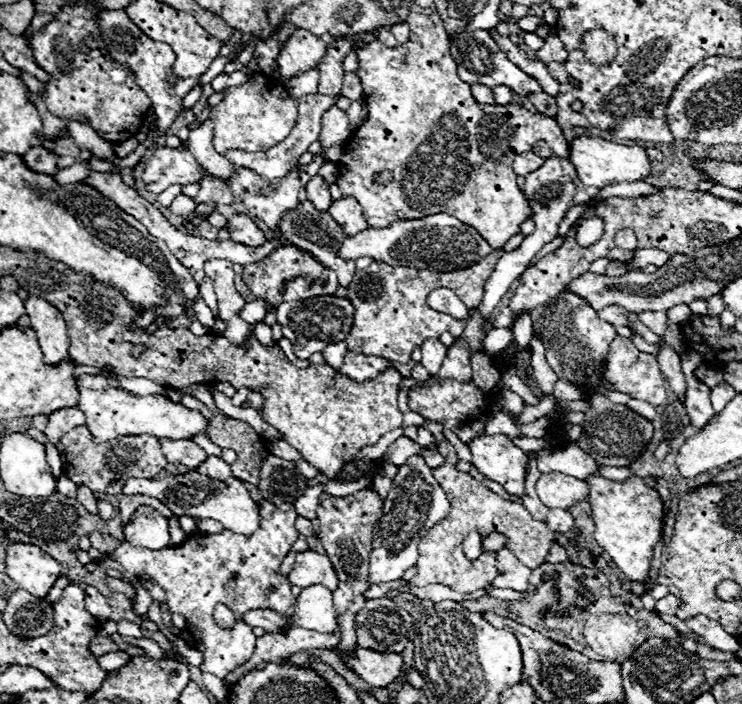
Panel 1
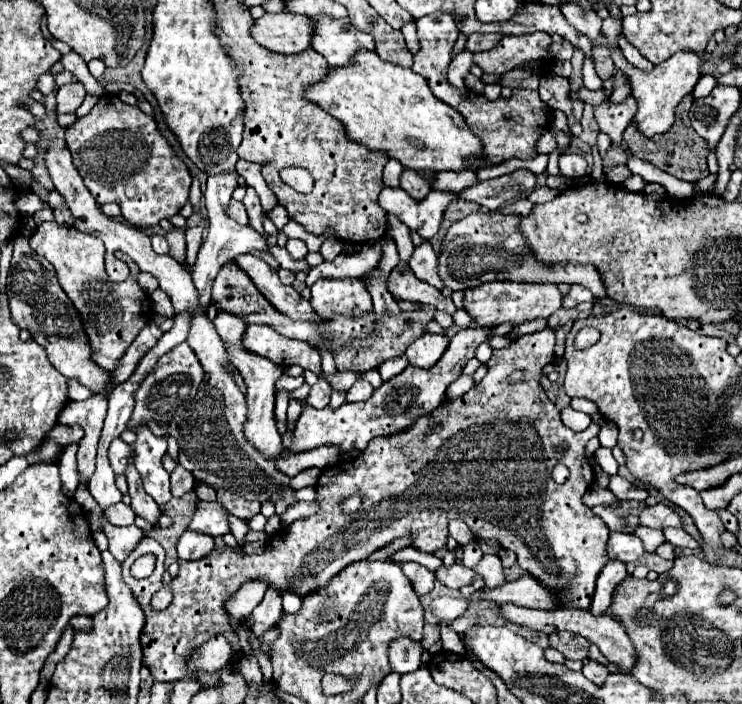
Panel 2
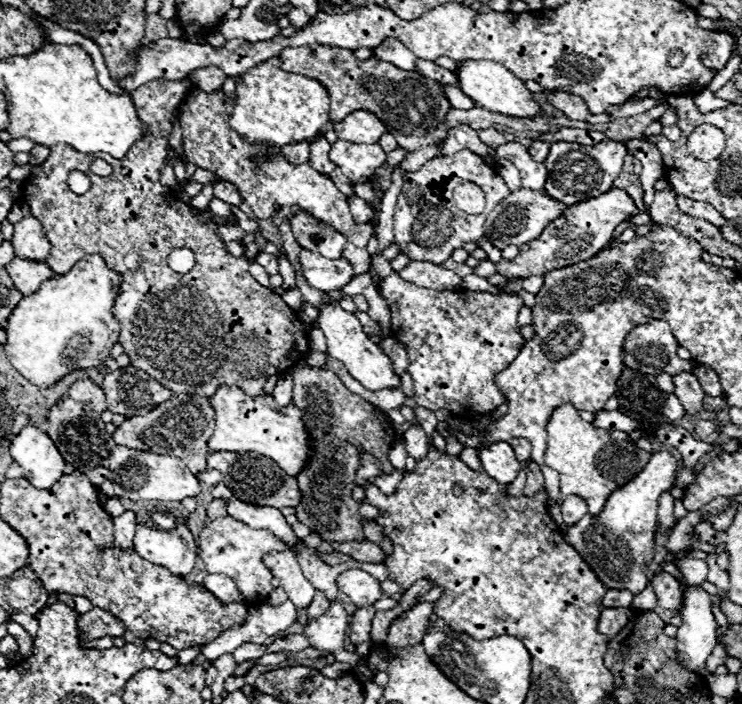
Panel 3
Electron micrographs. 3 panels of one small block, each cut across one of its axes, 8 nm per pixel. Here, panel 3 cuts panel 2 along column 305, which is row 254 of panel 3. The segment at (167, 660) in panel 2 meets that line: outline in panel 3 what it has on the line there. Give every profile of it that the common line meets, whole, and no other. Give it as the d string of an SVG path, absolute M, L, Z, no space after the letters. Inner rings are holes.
M620 188L610 190L610 194L602 194L602 198L590 198L578 202L578 206L568 206L562 212L562 218L550 222L550 226L546 226L546 230L538 238L534 238L534 242L520 246L520 254L514 260L500 260L496 264L496 272L508 278L528 278L592 258L594 254L598 254L598 250L602 250L612 240L616 226L620 222L630 220L636 214L640 214L638 206Z

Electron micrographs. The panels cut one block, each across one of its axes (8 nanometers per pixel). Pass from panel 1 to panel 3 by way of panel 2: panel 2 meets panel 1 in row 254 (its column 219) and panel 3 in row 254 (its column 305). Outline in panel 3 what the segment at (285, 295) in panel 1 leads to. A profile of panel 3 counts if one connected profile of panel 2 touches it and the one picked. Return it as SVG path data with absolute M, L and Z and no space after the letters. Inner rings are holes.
M298 212L290 218L292 234L298 240L298 244L306 250L314 250L322 254L324 258L340 258L344 250L346 238L338 234L336 230L328 228L326 224L314 220L306 212Z

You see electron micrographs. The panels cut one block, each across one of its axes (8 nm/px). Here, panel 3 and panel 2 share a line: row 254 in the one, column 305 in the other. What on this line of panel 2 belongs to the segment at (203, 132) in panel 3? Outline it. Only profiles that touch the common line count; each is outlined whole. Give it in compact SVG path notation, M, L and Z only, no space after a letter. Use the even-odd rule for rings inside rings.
M248 326L242 338L244 350L252 350L252 354L264 356L276 364L298 364L314 374L320 374L320 354L316 348L308 346L300 340L284 338L276 334L276 330L268 330L268 326Z

